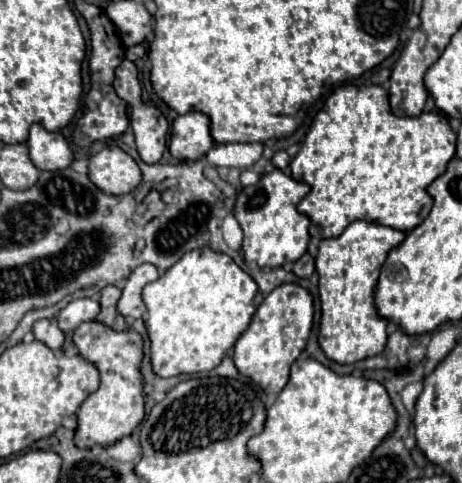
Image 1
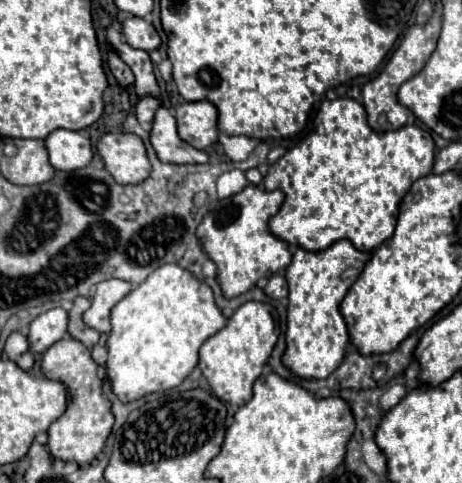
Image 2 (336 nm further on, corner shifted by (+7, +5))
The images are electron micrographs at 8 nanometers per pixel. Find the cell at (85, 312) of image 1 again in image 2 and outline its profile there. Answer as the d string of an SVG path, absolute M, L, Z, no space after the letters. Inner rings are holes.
M55 307L41 313L37 319L31 321L29 327L29 351L31 353L47 351L53 343L67 335L67 323L69 313L63 307Z

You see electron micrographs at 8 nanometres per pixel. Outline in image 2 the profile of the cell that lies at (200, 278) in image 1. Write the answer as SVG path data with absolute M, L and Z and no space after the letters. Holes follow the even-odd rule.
M177 263L161 265L155 269L141 285L137 285L127 297L123 297L113 309L111 309L111 335L107 341L107 375L113 383L115 395L123 401L135 401L143 395L167 391L177 387L197 365L199 365L199 349L217 331L221 331L227 325L227 317L221 313L221 309L215 303L213 291L207 283L199 281L183 269Z

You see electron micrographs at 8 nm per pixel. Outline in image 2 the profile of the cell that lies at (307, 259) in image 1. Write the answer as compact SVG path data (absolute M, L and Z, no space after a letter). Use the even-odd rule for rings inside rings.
M273 275L269 281L267 281L267 285L265 285L265 289L263 289L269 297L273 297L273 299L281 299L281 297L287 297L289 295L289 287L287 287L287 281L285 281L285 277L283 275Z

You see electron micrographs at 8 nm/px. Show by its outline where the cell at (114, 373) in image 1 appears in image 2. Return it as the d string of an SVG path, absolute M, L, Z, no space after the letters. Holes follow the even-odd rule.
M65 337L45 351L41 369L49 379L59 379L69 387L67 411L49 427L49 441L47 441L49 453L55 459L77 461L79 465L93 461L103 449L113 427L111 401L103 397L103 381L97 375L99 365L91 357L91 351L85 345L81 345L81 341Z

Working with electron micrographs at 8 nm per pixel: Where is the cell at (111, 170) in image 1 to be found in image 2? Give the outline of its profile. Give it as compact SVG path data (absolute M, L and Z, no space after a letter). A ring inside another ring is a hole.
M107 133L97 141L107 173L119 185L135 185L149 177L151 163L143 141L133 133Z

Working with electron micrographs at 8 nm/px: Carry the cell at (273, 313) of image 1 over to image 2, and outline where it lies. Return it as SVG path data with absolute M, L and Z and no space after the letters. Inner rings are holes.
M263 301L243 303L229 323L211 335L199 351L199 367L207 377L213 393L223 401L245 405L245 401L253 397L253 381L257 381L261 375L277 339L279 333L275 333L273 307Z

